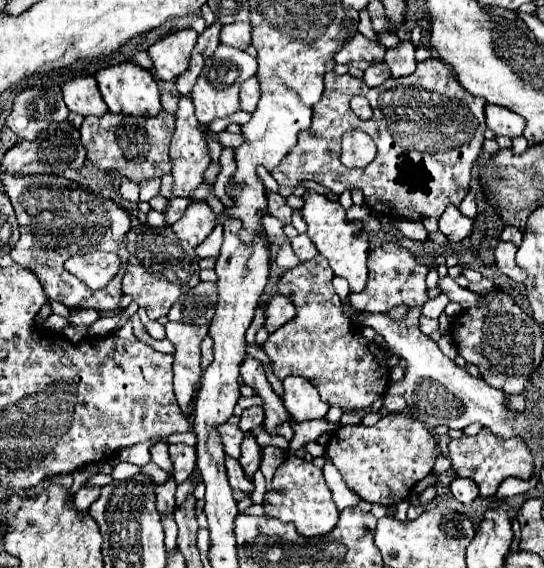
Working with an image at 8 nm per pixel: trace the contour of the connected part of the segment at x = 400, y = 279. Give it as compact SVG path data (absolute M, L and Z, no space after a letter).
M385 243L375 251L371 251L369 281L361 293L349 293L351 305L355 309L369 309L369 311L381 311L381 313L397 305L407 305L409 309L423 307L423 303L429 299L427 283L425 283L427 273L429 273L429 267L417 261L417 257L413 257L405 247L397 243Z

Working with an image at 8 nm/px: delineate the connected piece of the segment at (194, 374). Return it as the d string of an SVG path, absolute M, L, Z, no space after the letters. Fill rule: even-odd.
M169 321L166 337L175 345L175 395L181 409L187 413L189 401L195 395L193 385L201 379L201 341L207 337L210 324L196 325L183 321Z

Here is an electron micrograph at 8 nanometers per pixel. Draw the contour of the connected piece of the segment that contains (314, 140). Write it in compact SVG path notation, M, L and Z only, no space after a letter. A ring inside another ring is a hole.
M435 57L421 61L409 77L391 77L379 87L367 87L363 79L355 79L349 73L337 75L329 71L325 75L321 101L313 105L311 127L299 133L293 151L271 171L281 187L279 195L293 195L295 187L303 181L315 181L335 195L359 189L369 209L407 221L421 221L427 217L439 219L449 205L459 207L469 191L471 167L485 141L487 103L483 97L465 91L453 75L445 77L445 73L451 73L451 69L445 69L443 61ZM353 95L369 99L375 113L371 121L361 121L349 109ZM461 103L475 121L461 121ZM349 129L369 133L377 145L377 157L365 169L347 169L339 161L341 135Z

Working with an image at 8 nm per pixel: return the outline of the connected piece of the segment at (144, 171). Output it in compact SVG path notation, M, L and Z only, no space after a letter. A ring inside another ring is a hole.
M161 111L155 117L129 117L105 113L103 117L85 117L81 125L81 143L87 149L87 159L107 171L115 167L133 183L163 177L169 173L169 141L173 137L175 115Z

